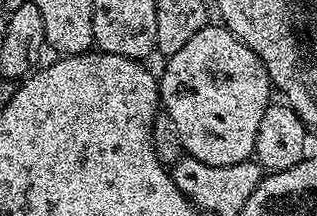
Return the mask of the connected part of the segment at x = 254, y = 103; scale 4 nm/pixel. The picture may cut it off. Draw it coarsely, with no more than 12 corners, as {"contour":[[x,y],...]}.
{"contour":[[221,23],[160,72],[183,153],[251,159],[272,103],[258,55]]}

